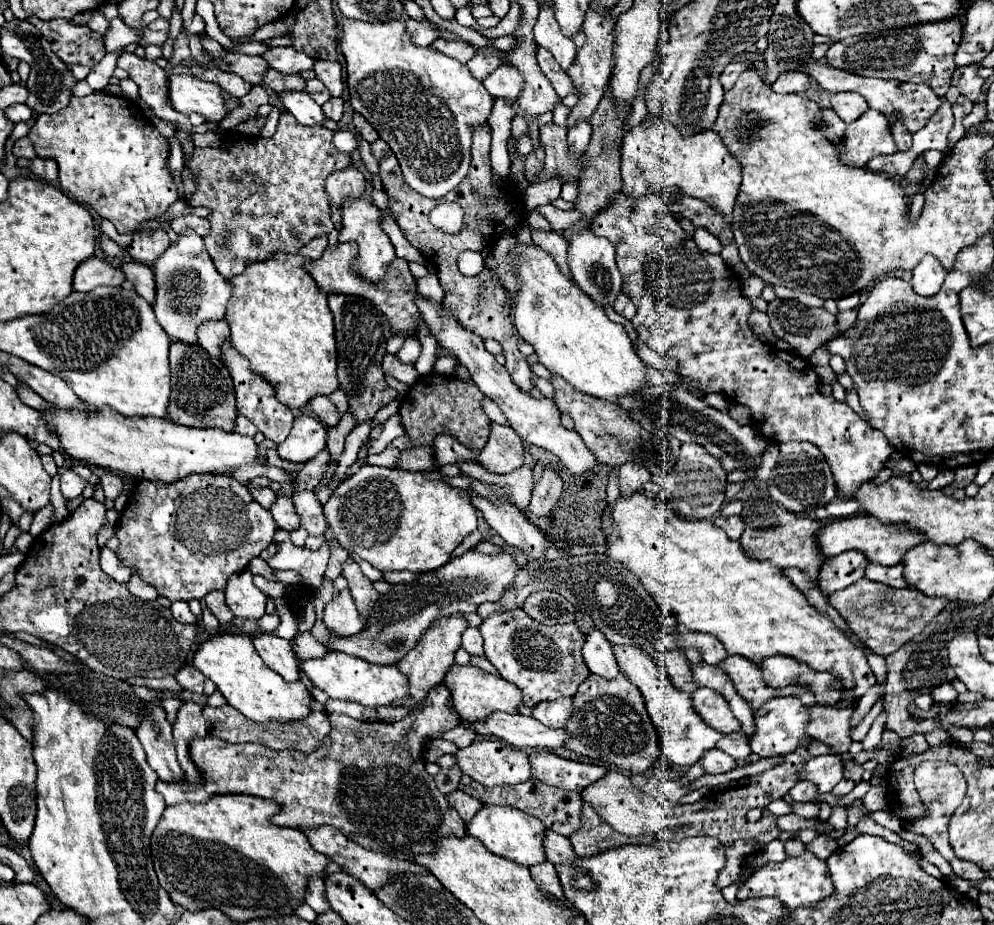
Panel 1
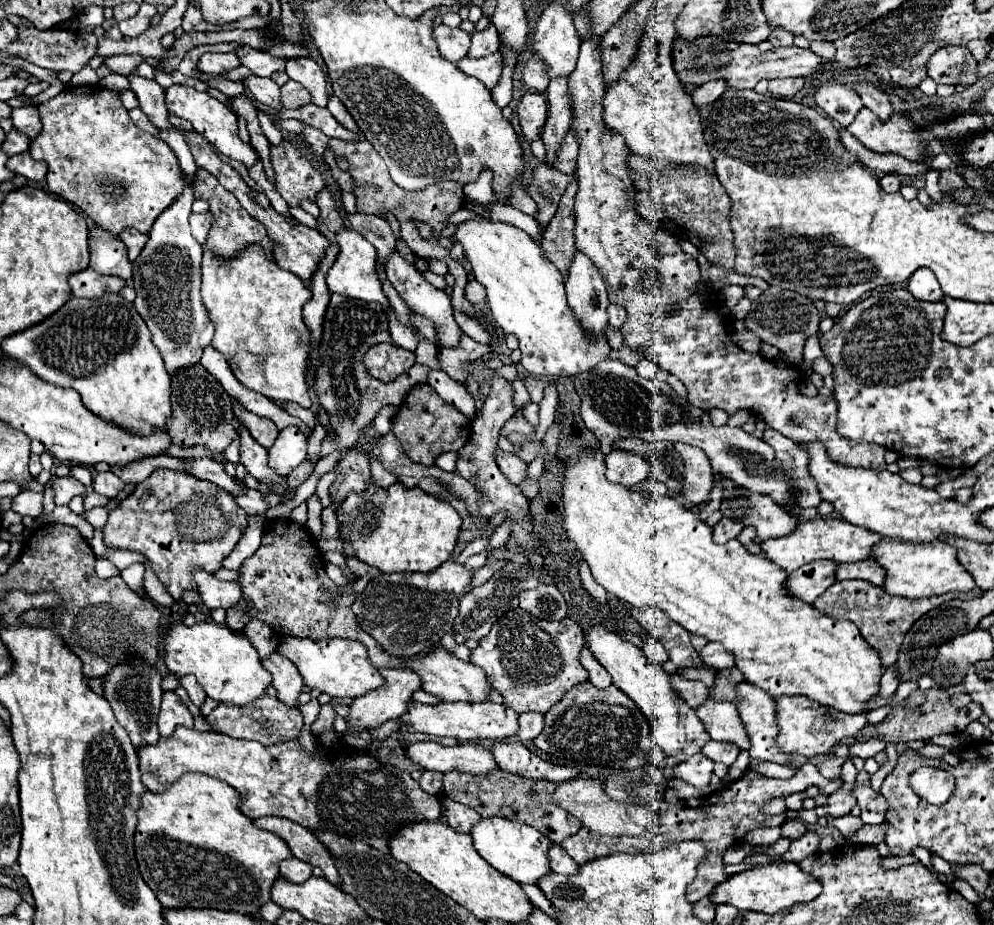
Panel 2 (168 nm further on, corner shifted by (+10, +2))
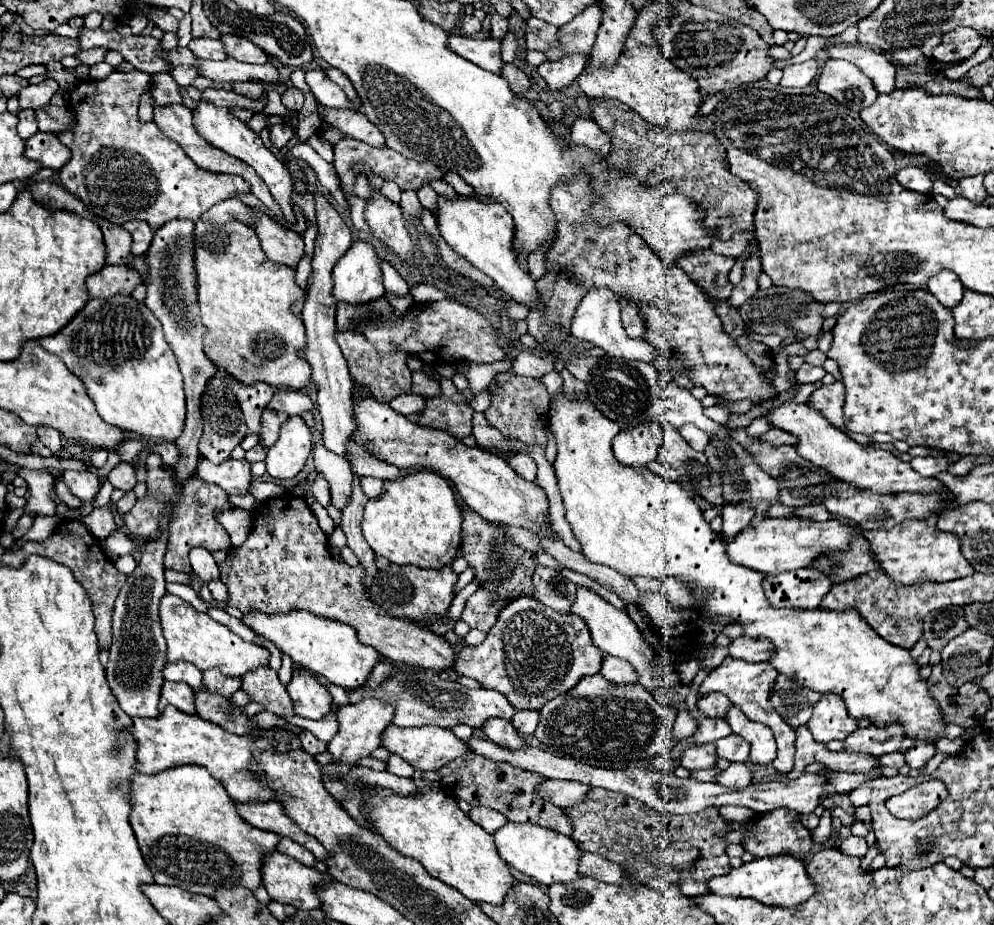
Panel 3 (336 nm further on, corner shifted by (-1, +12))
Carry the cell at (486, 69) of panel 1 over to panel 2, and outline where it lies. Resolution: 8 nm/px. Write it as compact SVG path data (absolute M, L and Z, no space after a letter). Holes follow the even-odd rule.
M489 24L483 32L475 32L471 34L471 48L469 48L469 58L481 58L487 56L491 52L499 50L499 42L497 42L497 28L493 24Z

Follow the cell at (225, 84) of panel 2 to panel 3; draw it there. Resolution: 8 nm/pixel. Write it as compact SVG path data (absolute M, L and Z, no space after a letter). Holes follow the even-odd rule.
M234 82L234 84L232 84L232 90L244 94L244 96L252 96L252 98L264 94L262 84L256 84L256 82Z

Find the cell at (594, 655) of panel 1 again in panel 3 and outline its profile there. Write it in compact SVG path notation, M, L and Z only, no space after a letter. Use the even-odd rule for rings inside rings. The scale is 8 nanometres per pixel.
M604 656L600 674L602 674L606 680L616 682L616 684L636 682L636 672L634 672L634 668L632 668L630 664L626 664L624 660L614 658L614 656Z

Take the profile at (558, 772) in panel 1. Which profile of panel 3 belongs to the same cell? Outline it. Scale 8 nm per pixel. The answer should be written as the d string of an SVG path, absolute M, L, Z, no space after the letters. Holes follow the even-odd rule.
M488 720L488 724L484 724L484 734L506 750L524 750L528 746L508 720Z

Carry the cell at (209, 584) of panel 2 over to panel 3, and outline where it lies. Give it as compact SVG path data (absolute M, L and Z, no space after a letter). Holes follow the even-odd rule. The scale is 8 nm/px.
M194 548L190 552L190 564L192 564L194 574L198 578L202 578L204 582L210 582L210 580L218 580L220 578L220 570L218 570L216 560L204 548Z

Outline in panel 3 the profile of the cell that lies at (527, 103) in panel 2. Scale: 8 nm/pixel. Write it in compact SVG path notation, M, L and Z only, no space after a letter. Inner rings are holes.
M506 64L502 76L510 82L510 88L512 88L514 94L518 94L518 92L526 92L526 90L532 88L532 82L528 80L528 76L526 76L518 66L514 66L514 64Z

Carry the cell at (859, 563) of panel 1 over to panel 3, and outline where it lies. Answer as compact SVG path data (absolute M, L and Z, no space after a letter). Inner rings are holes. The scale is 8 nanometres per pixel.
M808 566L796 572L766 576L764 590L772 604L790 608L816 608L822 596L832 588L828 574Z

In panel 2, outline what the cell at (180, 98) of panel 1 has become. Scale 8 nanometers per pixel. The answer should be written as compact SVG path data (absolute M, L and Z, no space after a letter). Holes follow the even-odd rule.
M171 86L165 92L165 102L167 102L167 110L187 122L191 122L193 130L197 134L201 134L213 148L217 148L223 156L245 164L245 168L251 168L257 162L257 152L253 150L251 144L241 142L241 138L237 136L237 116L219 100L211 98L207 92L197 92L191 86Z

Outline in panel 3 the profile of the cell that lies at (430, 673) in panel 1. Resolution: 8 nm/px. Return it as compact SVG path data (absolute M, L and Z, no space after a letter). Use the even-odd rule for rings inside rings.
M370 696L370 698L364 698L360 704L340 706L340 710L338 710L336 716L338 716L340 730L338 730L338 734L328 742L328 752L334 756L334 760L336 760L338 764L332 766L332 768L322 768L322 772L328 774L328 776L336 776L338 772L340 772L340 774L346 774L348 768L350 768L356 760L370 756L370 752L380 746L380 736L382 736L382 732L386 730L386 726L392 722L392 718L394 718L394 708L392 708L392 704L380 702L376 696Z

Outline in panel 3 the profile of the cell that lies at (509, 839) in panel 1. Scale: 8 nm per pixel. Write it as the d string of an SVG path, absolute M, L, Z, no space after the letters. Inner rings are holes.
M506 822L502 828L494 832L494 842L498 848L500 858L520 870L522 874L534 878L540 884L554 884L554 882L572 882L578 876L578 856L580 848L564 834L548 830L538 824L516 824L516 822Z

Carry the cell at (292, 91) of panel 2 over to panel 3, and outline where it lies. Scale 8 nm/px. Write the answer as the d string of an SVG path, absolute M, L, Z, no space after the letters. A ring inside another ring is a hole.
M296 86L286 88L286 92L282 94L282 104L284 104L286 108L298 112L298 110L302 108L302 104L304 104L304 92L302 92L300 88L296 88Z

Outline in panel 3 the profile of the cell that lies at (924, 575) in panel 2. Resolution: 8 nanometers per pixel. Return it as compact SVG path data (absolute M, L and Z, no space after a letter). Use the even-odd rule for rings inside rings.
M904 520L892 530L864 532L864 538L872 544L872 552L876 552L876 560L880 560L882 570L900 584L914 584L918 580L948 582L976 572L962 556L960 540L950 532L942 532L936 526L926 524L926 520Z

